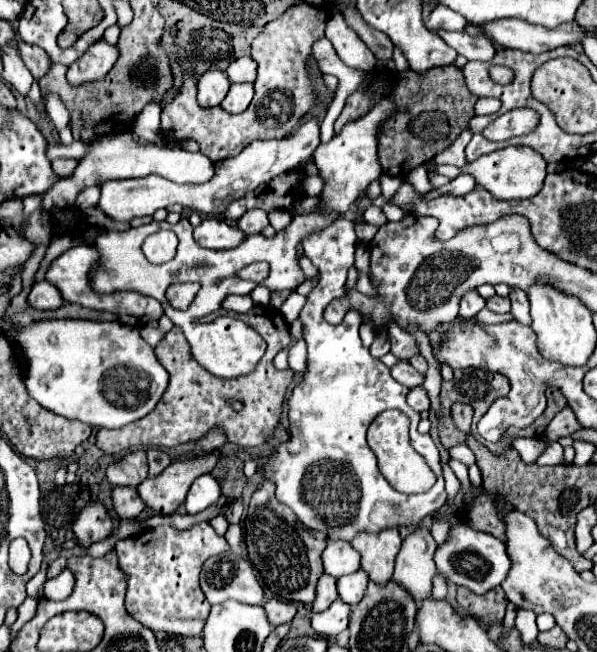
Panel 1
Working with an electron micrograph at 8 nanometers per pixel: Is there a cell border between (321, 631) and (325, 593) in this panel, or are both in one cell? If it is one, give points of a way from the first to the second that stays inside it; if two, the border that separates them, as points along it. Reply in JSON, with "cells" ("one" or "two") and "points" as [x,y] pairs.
{"cells":"two","points":[[312,614],[325,611],[339,598]]}

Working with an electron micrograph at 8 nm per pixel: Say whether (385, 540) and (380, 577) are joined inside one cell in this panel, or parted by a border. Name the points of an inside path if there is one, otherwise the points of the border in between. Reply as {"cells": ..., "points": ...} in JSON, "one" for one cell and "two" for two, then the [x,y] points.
{"cells":"one","points":[[381,558]]}

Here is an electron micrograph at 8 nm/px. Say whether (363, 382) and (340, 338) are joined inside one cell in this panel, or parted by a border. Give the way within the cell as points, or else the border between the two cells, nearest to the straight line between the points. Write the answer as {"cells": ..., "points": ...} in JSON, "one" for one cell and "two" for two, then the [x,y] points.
{"cells":"one","points":[[346,361]]}

